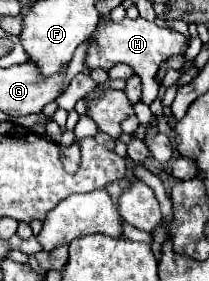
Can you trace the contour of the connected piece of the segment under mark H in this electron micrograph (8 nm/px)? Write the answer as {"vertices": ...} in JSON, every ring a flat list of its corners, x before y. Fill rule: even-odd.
{"vertices":[[126,17,120,23,114,23,114,21,108,21,104,25,100,23,98,29,94,31,94,39,96,41,90,45,88,55,86,55,88,69,100,67,100,69,108,71,118,63,128,65,142,79,142,101,146,105,150,105,154,101,154,97,156,97,158,87,156,87,154,75,156,75,160,63,168,61,168,59,172,59,176,55,182,55,186,51,186,47,188,47,188,41,186,41,186,37,182,33,178,33,174,29,158,27,156,23,150,23,150,21,142,19,142,17,138,17,134,21]]}

